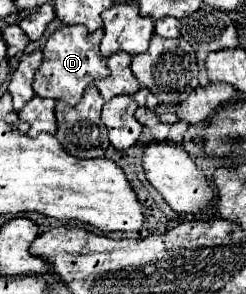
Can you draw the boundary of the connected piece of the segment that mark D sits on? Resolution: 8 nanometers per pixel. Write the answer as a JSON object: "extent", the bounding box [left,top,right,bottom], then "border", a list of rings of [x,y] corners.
{"extent":[33,26,99,106],"border":[[[61,26],[59,30],[55,30],[43,48],[43,62],[35,72],[33,80],[35,94],[41,98],[63,100],[75,106],[81,100],[87,84],[91,84],[97,78],[93,56],[99,54],[95,54],[97,52],[95,48],[97,44],[93,40],[93,34],[89,34],[85,26]]]}

